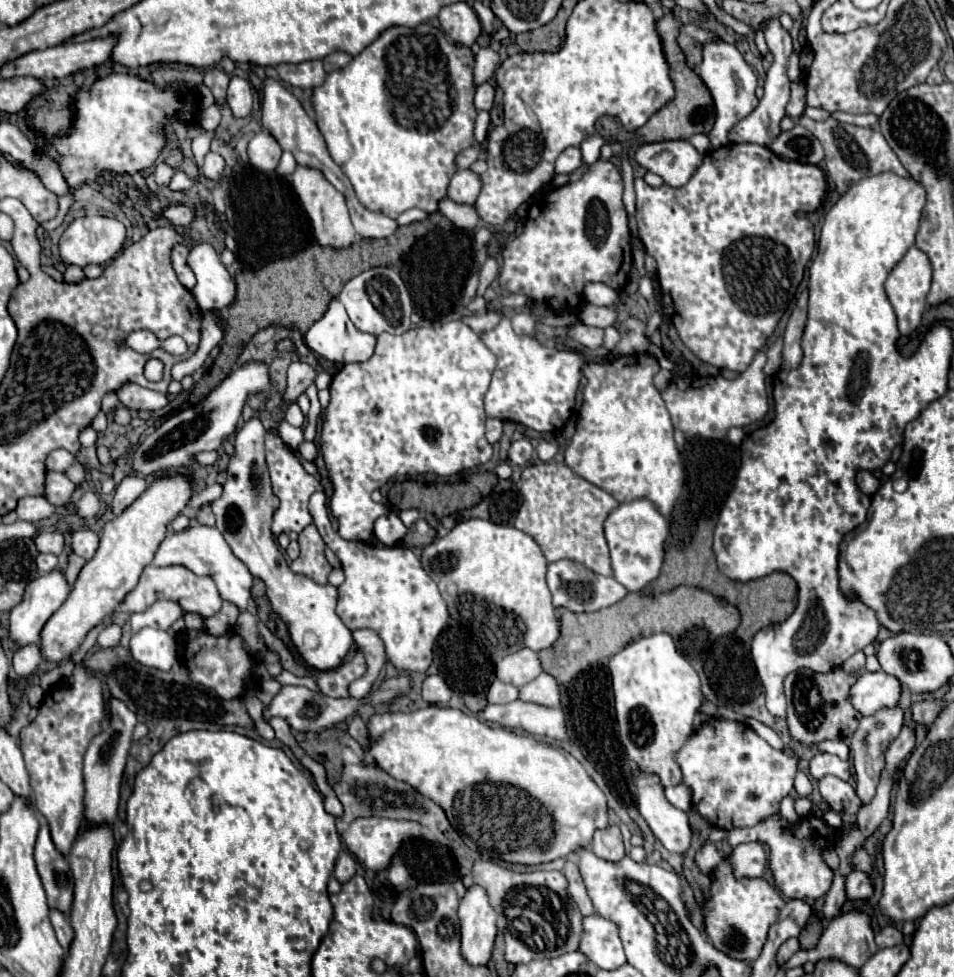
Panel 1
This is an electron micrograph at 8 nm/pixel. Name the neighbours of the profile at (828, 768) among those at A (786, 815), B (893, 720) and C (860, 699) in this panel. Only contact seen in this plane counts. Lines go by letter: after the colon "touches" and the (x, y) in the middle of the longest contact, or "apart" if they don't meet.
A: apart
B: touches (851, 767)
C: apart

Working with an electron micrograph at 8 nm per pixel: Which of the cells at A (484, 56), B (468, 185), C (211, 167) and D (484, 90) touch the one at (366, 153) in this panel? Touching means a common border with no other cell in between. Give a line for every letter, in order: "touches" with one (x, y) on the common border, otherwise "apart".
A: touches (473, 70)
B: touches (449, 182)
C: apart
D: touches (473, 98)

